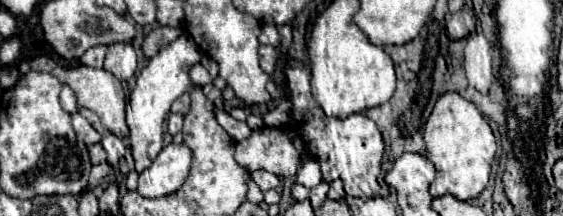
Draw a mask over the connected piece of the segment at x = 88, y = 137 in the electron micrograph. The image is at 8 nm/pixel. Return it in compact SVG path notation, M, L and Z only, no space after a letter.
M78 111L72 113L72 127L74 127L78 139L84 141L86 145L94 145L94 143L98 143L98 141L102 139L100 133L94 131L94 127L92 127L92 125L90 125Z

